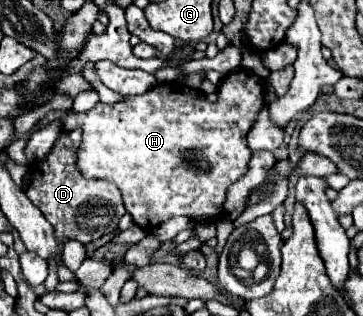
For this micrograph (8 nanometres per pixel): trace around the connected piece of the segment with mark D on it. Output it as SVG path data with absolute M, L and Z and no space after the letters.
M80 128L60 134L50 154L44 160L34 160L30 164L26 182L26 196L32 200L32 204L36 204L42 210L46 220L54 226L54 236L60 248L64 246L66 240L78 240L88 244L108 232L114 232L118 228L122 214L126 212L116 184L96 178L88 180L80 174L76 166L76 152L80 144Z

